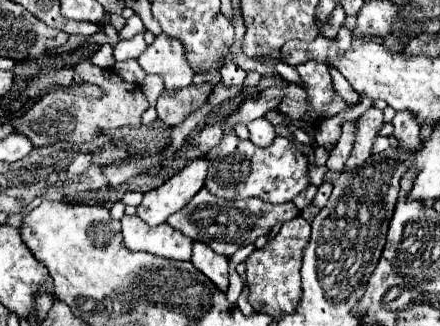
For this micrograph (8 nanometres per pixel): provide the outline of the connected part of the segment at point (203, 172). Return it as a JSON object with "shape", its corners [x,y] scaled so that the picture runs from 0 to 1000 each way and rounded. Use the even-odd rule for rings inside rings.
{"shape":[[[452,482],[448,494],[430,500],[393,543],[384,543],[366,574],[343,580],[325,598],[325,623],[316,629],[311,660],[334,690],[375,684],[384,660],[420,635],[430,610],[461,574],[475,518],[475,488]]]}

